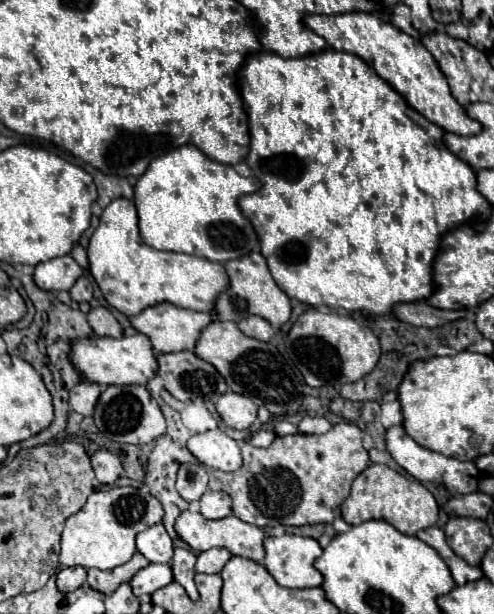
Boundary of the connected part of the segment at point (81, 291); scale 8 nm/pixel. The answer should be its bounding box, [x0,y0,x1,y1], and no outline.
[69,275,93,303]

